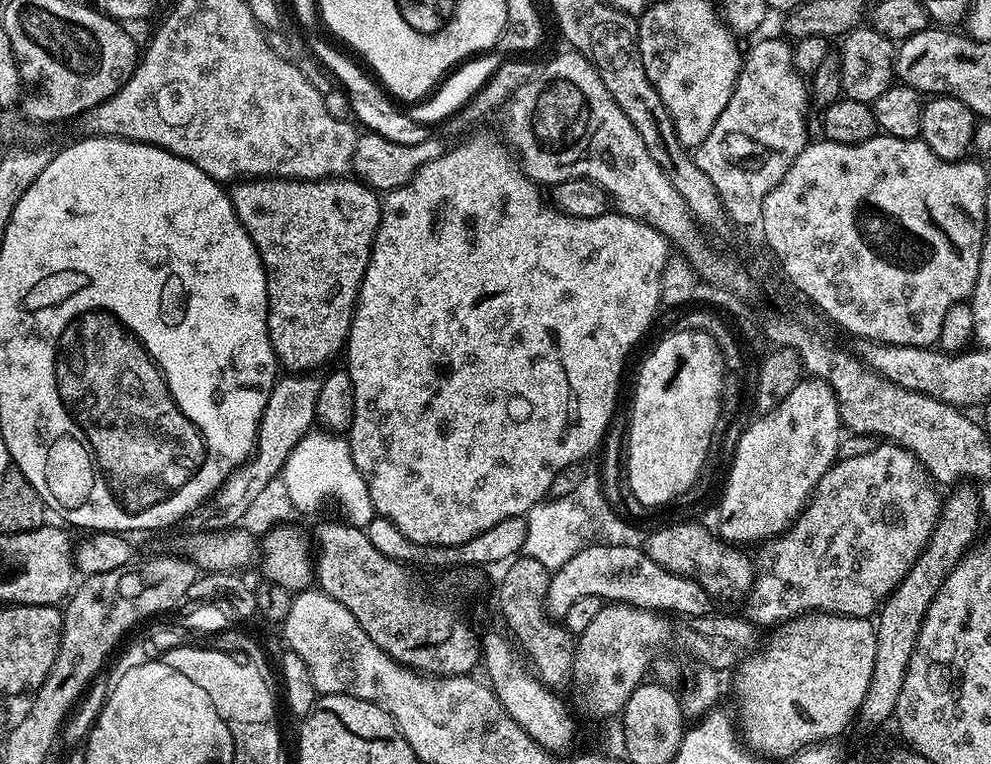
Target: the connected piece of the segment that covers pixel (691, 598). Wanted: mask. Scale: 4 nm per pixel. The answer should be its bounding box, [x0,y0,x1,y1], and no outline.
[548,542,710,618]

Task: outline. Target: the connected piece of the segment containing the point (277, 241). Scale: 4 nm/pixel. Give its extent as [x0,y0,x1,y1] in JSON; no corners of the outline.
[231,178,381,373]

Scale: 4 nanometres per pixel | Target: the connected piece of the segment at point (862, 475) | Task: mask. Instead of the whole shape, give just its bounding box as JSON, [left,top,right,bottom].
[746,442,942,626]

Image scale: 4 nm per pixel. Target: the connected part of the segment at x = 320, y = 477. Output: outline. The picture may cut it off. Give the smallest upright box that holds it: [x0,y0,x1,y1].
[282,430,376,529]

